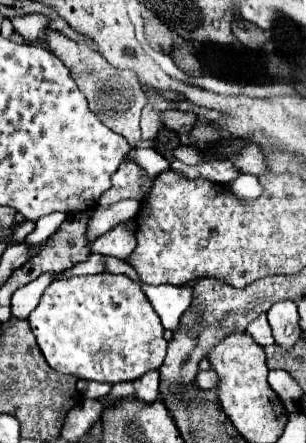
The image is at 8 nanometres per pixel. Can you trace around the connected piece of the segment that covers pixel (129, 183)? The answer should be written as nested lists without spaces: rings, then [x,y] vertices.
[[[123,162],[121,168],[111,178],[111,188],[105,192],[105,196],[101,196],[99,206],[109,206],[109,204],[115,204],[125,198],[143,200],[151,188],[151,182],[143,180],[141,174],[143,172],[137,164]]]

